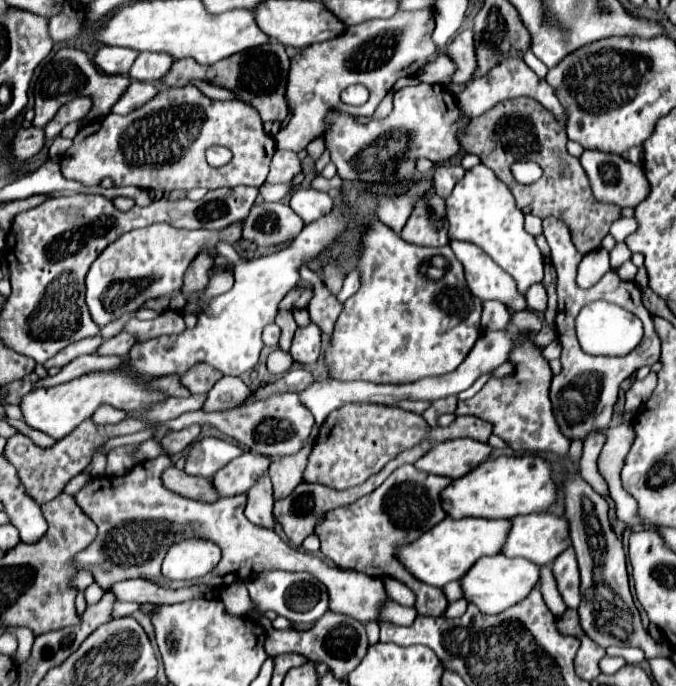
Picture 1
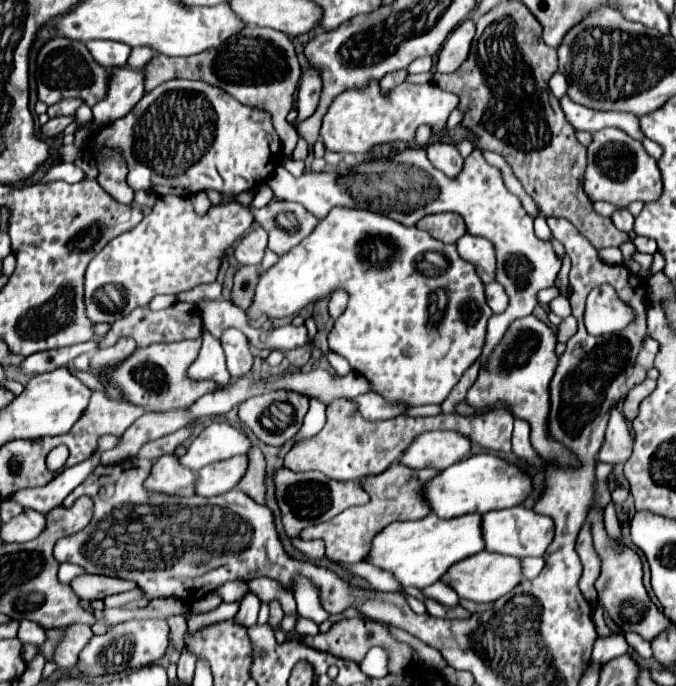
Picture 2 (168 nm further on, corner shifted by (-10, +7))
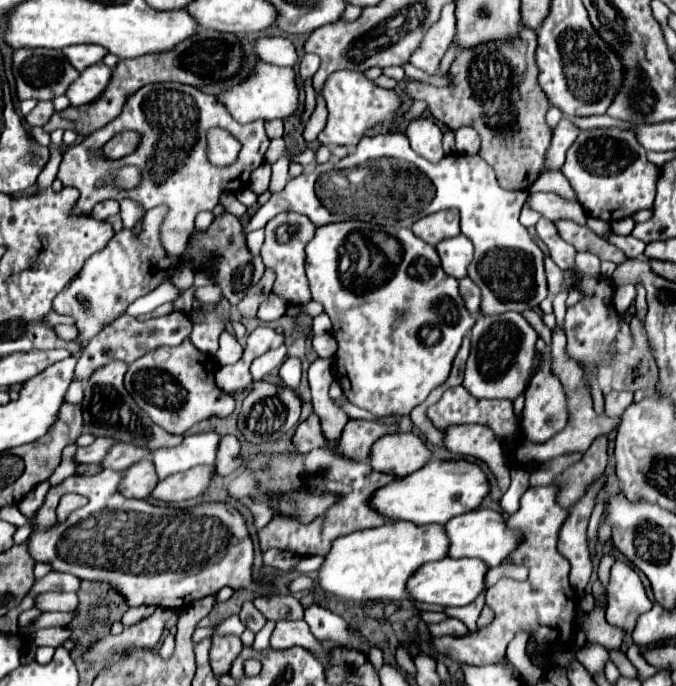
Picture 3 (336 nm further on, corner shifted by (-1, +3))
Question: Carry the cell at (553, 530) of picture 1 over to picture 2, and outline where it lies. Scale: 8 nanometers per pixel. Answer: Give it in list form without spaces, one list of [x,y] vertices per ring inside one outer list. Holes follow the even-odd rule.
[[[511,507],[501,511],[489,511],[483,515],[483,537],[487,551],[515,555],[515,557],[543,557],[551,539],[555,537],[555,523],[547,515],[539,515],[533,509]]]

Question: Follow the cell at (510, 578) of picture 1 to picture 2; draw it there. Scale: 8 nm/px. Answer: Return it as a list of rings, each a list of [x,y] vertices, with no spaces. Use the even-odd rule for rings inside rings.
[[[481,551],[479,555],[471,555],[469,559],[455,563],[447,571],[447,575],[443,575],[443,581],[451,585],[459,593],[459,597],[471,599],[475,603],[493,603],[499,597],[507,595],[507,591],[513,591],[519,581],[523,581],[523,567],[519,557]]]

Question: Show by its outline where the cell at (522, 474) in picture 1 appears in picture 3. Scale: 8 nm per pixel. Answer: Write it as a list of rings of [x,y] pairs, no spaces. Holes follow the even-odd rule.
[[[450,459],[450,461],[430,461],[426,467],[418,471],[394,479],[388,487],[378,489],[372,499],[370,507],[378,511],[386,521],[410,521],[416,525],[428,523],[446,523],[448,519],[474,511],[480,501],[488,495],[488,479],[476,463],[466,459]]]

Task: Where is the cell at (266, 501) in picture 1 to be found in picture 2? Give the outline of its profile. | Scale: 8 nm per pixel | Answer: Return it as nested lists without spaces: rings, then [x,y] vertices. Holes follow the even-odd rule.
[[[253,447],[249,451],[249,469],[247,469],[243,481],[239,481],[239,489],[245,491],[247,495],[251,495],[259,505],[265,505],[265,493],[267,493],[265,479],[267,479],[265,457],[259,447]]]

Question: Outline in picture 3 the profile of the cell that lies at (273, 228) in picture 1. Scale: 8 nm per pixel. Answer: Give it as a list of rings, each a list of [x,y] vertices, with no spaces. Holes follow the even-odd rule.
[[[280,213],[274,219],[266,223],[266,241],[262,245],[262,259],[268,269],[276,273],[276,281],[272,291],[282,297],[288,305],[306,305],[310,303],[310,289],[308,289],[308,279],[304,273],[304,259],[306,259],[306,243],[314,237],[316,225],[306,219],[306,215],[300,213]]]

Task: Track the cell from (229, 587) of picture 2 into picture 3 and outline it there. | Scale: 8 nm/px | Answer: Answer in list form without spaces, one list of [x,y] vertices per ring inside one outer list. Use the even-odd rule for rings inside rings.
[[[246,601],[246,603],[242,605],[239,617],[246,628],[254,631],[254,633],[258,633],[258,631],[264,627],[264,623],[266,623],[266,617],[256,611],[256,607],[252,605],[252,601]]]

